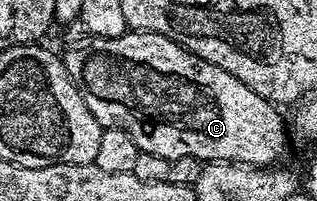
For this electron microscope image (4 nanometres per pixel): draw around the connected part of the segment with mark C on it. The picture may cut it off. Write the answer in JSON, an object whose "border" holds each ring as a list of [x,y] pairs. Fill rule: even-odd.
{"border":[[[126,32],[114,38],[94,38],[86,50],[72,57],[67,62],[69,72],[81,87],[91,116],[103,128],[114,126],[127,132],[140,153],[163,156],[170,162],[179,160],[179,156],[195,156],[203,164],[239,162],[262,168],[280,163],[277,161],[285,154],[287,122],[281,119],[282,111],[259,92],[251,92],[243,80],[235,80],[231,72],[223,72],[223,68],[195,56],[167,36]]]}

